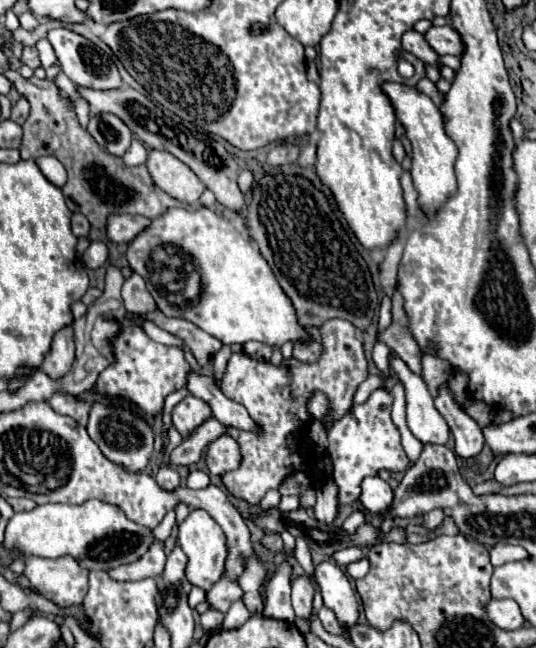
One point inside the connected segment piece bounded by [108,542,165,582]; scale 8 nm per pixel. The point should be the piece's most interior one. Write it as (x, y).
(152, 564)

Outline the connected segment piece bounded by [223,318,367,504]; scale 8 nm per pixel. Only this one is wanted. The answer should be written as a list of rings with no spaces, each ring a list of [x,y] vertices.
[[[339,318],[327,320],[321,326],[321,342],[323,342],[323,354],[315,364],[285,360],[283,366],[273,366],[269,362],[251,360],[247,354],[231,356],[223,378],[223,394],[243,404],[251,414],[251,418],[263,428],[261,436],[257,436],[255,432],[243,432],[235,428],[227,430],[227,434],[237,440],[243,456],[241,466],[223,476],[223,484],[233,496],[249,504],[259,504],[261,498],[267,494],[267,490],[277,490],[279,484],[291,472],[303,470],[309,474],[317,474],[315,466],[313,470],[305,468],[305,462],[315,462],[305,446],[301,450],[287,448],[289,434],[303,432],[303,426],[311,420],[305,408],[307,398],[317,390],[329,396],[331,414],[325,418],[325,426],[329,426],[333,420],[349,412],[351,398],[357,386],[367,378],[367,360],[363,356],[363,344],[351,322]]]

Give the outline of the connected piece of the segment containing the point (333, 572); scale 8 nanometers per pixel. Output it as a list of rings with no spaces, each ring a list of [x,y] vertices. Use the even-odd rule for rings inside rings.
[[[321,562],[315,568],[315,580],[321,588],[323,604],[335,612],[337,622],[345,628],[355,626],[359,618],[359,602],[343,570],[333,562]]]

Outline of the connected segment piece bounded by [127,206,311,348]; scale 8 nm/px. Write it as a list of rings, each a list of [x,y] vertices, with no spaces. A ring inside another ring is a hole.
[[[197,206],[193,212],[167,210],[129,244],[127,260],[133,272],[145,280],[165,316],[191,320],[227,346],[257,340],[281,348],[285,342],[309,344],[311,340],[307,328],[297,322],[291,298],[275,280],[253,240],[205,206]],[[189,278],[199,278],[197,290],[189,292]]]

